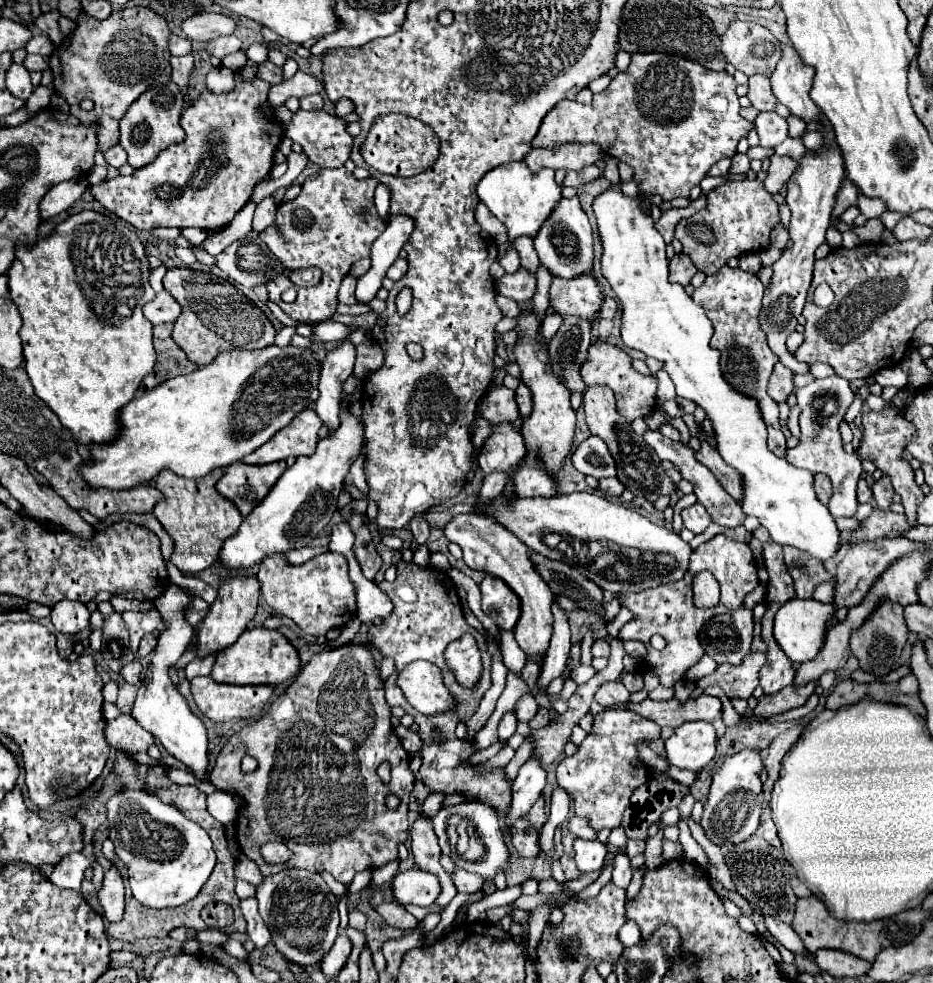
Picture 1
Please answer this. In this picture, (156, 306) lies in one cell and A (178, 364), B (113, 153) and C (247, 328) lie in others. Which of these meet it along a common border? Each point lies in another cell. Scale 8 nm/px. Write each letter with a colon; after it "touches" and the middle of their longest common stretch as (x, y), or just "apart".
A: touches (163, 323)
B: apart
C: touches (177, 302)

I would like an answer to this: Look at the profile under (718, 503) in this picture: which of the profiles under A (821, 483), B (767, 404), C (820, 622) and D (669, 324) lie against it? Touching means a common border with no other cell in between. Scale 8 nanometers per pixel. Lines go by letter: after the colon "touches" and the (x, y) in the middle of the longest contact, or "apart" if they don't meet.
A: apart
B: apart
C: apart
D: touches (743, 509)

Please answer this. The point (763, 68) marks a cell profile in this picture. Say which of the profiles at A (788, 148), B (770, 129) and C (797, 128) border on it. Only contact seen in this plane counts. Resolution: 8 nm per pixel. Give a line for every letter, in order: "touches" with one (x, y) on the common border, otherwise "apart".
A: apart
B: apart
C: apart

